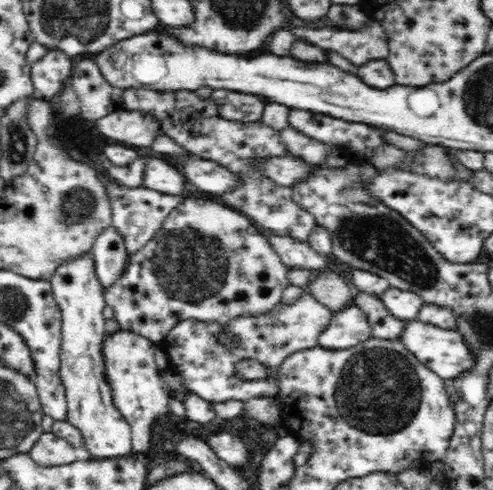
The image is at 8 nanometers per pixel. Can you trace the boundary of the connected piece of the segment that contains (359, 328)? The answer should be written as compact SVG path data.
M358 306L344 307L333 314L330 324L320 333L318 344L324 348L344 350L372 336L372 329Z

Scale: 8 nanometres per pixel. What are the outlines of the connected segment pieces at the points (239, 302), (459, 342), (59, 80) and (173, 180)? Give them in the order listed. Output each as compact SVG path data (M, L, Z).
M188 196L188 198L183 200L183 203L180 203L180 206L169 212L160 230L157 230L156 236L152 240L149 240L140 250L136 250L134 254L129 254L124 271L120 274L118 280L112 286L108 286L108 289L105 291L105 304L112 307L113 317L119 324L120 330L134 331L134 333L147 338L154 344L160 345L169 333L169 330L172 330L176 323L184 319L196 319L196 321L204 321L205 323L216 322L219 325L226 326L236 317L251 317L267 313L276 304L280 303L284 290L288 288L287 273L289 270L290 268L281 262L279 254L273 249L270 241L263 236L262 229L256 227L250 217L221 202L211 199L204 200L196 196L190 198Z
M417 319L406 320L406 324L406 329L400 336L401 341L424 366L434 371L440 378L444 380L455 379L464 371L469 371L475 367L475 354L469 350L464 337L456 330L440 329L439 326L420 322Z
M49 50L38 62L31 64L30 78L36 94L46 98L56 96L68 85L74 62L64 52Z
M150 158L145 164L145 174L143 176L143 186L164 194L182 194L184 188L188 188L187 178L175 163L164 162Z

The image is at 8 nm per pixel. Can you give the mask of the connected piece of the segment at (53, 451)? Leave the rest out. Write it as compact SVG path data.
M43 432L28 453L36 465L44 467L78 462L75 448L52 432Z

